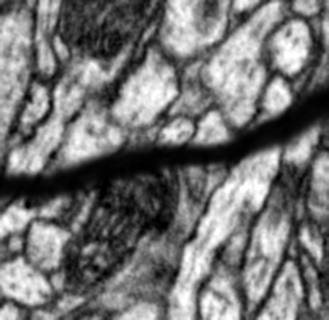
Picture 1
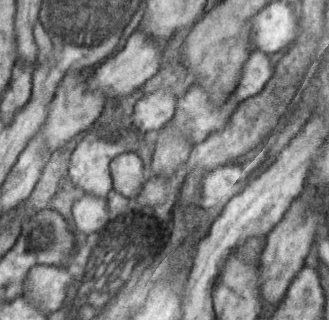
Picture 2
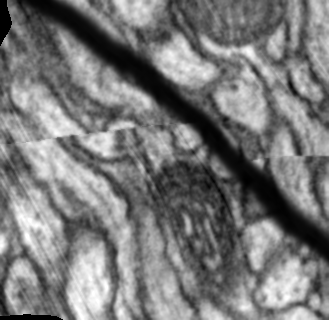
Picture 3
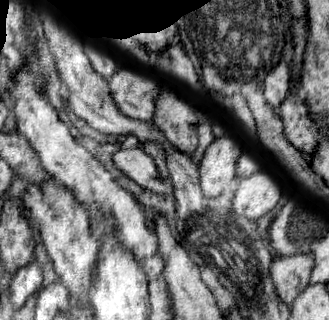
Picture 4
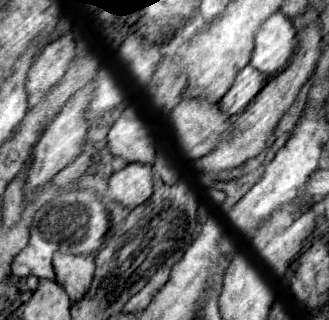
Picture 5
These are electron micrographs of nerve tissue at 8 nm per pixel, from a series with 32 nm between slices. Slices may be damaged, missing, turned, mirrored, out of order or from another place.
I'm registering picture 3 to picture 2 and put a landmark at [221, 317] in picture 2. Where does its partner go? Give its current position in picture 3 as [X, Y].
[105, 309]

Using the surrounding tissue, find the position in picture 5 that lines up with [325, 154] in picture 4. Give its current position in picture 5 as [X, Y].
[13, 102]

